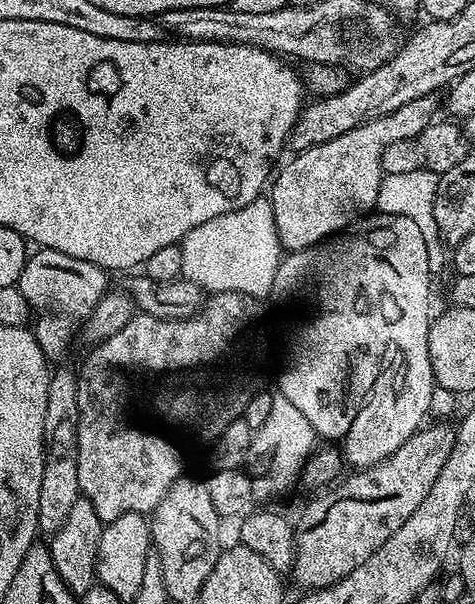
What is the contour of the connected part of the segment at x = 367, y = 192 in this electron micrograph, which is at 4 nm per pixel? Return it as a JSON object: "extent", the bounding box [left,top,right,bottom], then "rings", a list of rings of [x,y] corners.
{"extent":[268,96,440,251],"rings":[[[437,96],[412,99],[412,103],[404,103],[404,107],[396,107],[396,111],[380,119],[372,119],[360,127],[352,127],[352,131],[344,131],[344,135],[340,135],[337,139],[328,139],[328,143],[320,143],[303,153],[294,153],[291,161],[279,173],[277,170],[268,189],[268,200],[283,250],[297,251],[321,245],[323,241],[349,230],[355,222],[365,218],[376,206],[376,195],[380,191],[380,183],[384,176],[382,170],[384,149],[397,140],[417,139],[435,120],[434,112],[437,109],[440,109]]]}

